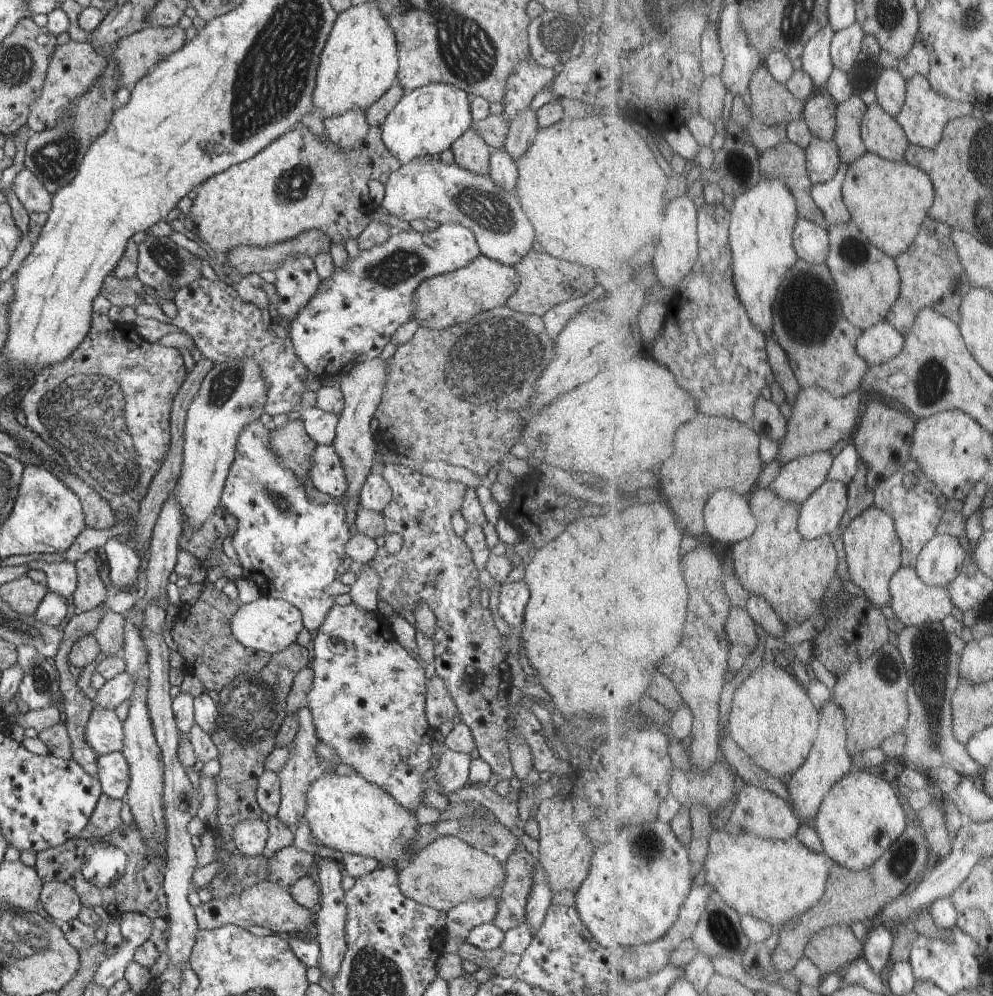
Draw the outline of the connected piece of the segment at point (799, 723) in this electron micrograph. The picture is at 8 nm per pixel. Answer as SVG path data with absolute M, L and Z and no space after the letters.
M775 662L762 664L735 691L730 715L732 734L738 744L772 774L777 777L794 775L808 762L821 735L822 711L817 706L809 686L803 684L796 675L792 676L784 666Z

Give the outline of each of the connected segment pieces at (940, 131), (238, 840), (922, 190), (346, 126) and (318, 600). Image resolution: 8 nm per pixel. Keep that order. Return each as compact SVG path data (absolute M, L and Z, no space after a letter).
M918 74L916 78L909 81L909 97L905 109L899 114L897 119L905 126L910 140L917 145L928 147L929 149L938 148L944 140L946 128L954 119L971 116L974 114L977 105L973 102L946 98L932 86L932 81L925 74Z
M261 819L239 822L232 839L238 850L248 857L262 855L268 840L267 824Z
M869 152L851 164L845 184L846 204L860 228L895 259L908 252L922 232L927 218L937 201L937 186L933 176L922 167L884 158Z
M348 110L340 116L332 116L323 120L327 138L342 150L352 150L358 142L366 140L369 124L364 118L363 110Z
M259 419L240 432L236 456L223 488L221 507L238 522L232 544L243 569L241 578L254 582L260 595L284 599L298 608L304 626L314 634L324 624L332 606L336 605L335 597L325 592L325 588L334 580L340 580L352 564L345 550L351 537L350 530L342 503L317 503L307 498L305 484L298 482L298 476L290 468L284 468L280 456L272 450L270 431L270 426L264 426Z

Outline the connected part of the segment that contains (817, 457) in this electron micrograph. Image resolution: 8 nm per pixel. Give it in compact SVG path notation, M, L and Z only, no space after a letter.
M824 451L793 460L782 467L772 486L778 496L803 505L831 479L836 458L838 455Z

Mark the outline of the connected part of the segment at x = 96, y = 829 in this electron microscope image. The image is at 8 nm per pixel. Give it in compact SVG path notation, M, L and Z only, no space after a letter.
M102 793L80 837L96 841L103 840L107 835L112 834L122 824L120 812L124 802L125 800L110 798Z

